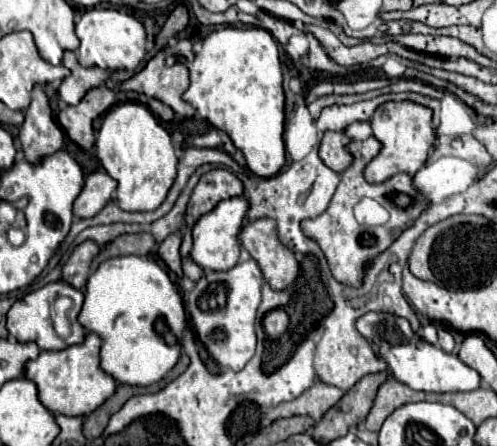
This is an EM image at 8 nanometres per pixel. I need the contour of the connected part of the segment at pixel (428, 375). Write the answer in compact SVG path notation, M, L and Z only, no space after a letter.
M370 311L356 321L356 327L362 337L366 337L368 341L374 339L376 355L388 363L392 375L414 391L450 393L450 391L474 391L480 387L480 375L472 367L464 365L458 359L458 355L446 353L440 347L424 341L418 333L412 331L410 323L404 317Z

